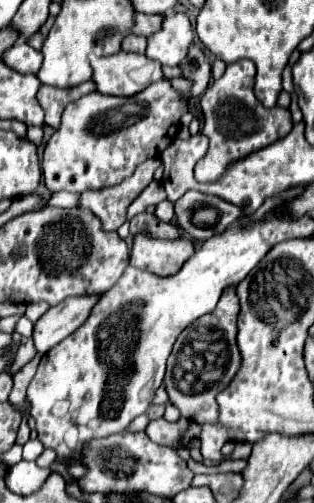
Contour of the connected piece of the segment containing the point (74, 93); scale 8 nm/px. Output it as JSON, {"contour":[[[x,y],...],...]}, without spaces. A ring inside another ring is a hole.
{"contour":[[[92,80],[86,84],[74,86],[74,88],[64,88],[64,90],[42,84],[38,90],[38,102],[42,104],[42,108],[46,112],[46,124],[52,128],[58,128],[60,120],[62,120],[62,112],[68,106],[68,102],[74,102],[94,90],[96,90],[96,84]]]}

